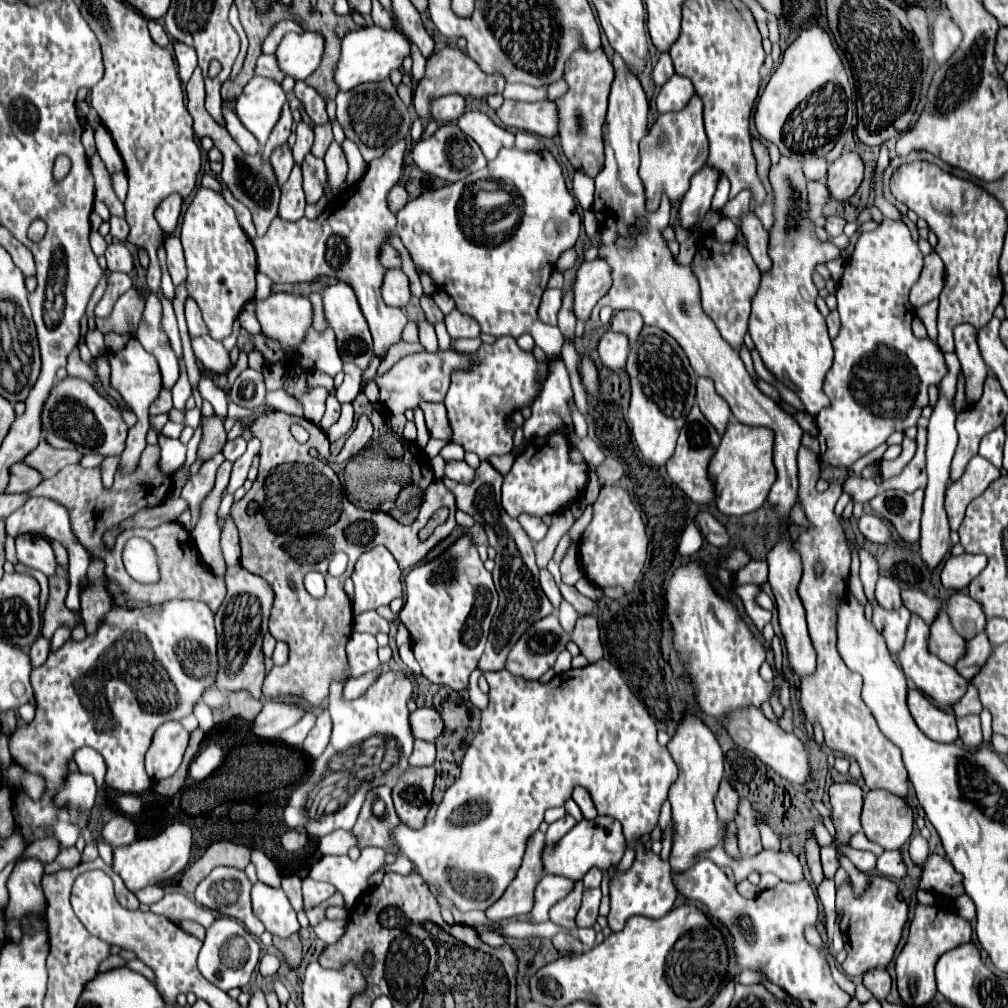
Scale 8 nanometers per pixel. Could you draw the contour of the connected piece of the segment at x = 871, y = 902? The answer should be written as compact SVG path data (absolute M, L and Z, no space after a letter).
M877 874L869 878L873 878L873 882L863 894L855 894L851 880L843 882L837 888L835 914L839 918L841 934L849 940L849 944L845 946L847 958L841 968L851 978L863 976L867 970L873 968L887 968L887 964L895 958L895 950L903 936L903 926L907 924L907 904L897 898L897 884Z

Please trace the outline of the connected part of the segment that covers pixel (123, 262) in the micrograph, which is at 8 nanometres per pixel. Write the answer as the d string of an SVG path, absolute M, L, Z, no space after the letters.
M121 242L119 244L109 244L107 252L105 252L105 258L107 258L107 268L111 272L129 274L133 270L133 256L127 250L127 246L121 244Z

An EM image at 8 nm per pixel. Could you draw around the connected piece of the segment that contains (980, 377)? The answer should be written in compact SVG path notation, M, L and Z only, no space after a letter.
M961 324L955 328L955 354L959 356L965 376L965 402L971 406L981 398L983 384L987 380L987 366L979 354L975 328L971 324Z

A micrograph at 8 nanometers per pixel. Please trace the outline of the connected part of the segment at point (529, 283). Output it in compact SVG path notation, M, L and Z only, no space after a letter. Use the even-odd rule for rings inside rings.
M503 148L499 156L487 164L485 170L467 176L455 184L443 186L439 190L431 190L421 194L419 198L409 200L409 204L397 212L397 232L403 240L405 248L411 252L411 258L417 268L425 268L435 284L445 290L453 300L457 310L473 316L481 332L501 336L519 338L523 332L529 332L535 344L549 356L559 358L563 346L563 334L555 326L539 324L537 308L541 302L541 294L547 288L547 280L553 272L555 260L563 250L575 246L581 228L581 218L577 212L577 202L573 194L565 186L565 178L561 166L553 158L551 152L523 152L517 148ZM479 180L493 180L497 184L505 184L513 196L521 196L519 210L513 208L515 214L501 212L479 212L473 206L475 190L473 184Z

